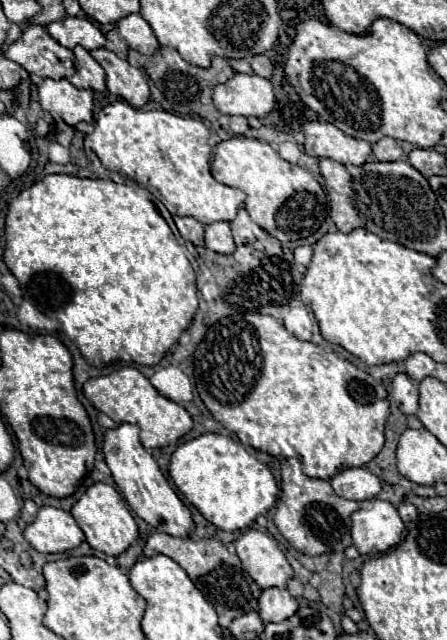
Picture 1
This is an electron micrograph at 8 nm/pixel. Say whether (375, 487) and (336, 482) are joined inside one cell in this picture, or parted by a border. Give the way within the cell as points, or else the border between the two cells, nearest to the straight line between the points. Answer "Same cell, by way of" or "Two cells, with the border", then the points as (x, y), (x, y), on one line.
Same cell, by way of (348, 478)

